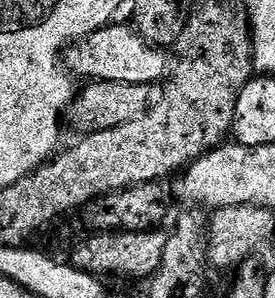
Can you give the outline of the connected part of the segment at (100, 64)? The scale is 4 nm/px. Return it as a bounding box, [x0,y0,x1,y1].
[63,23,171,86]

